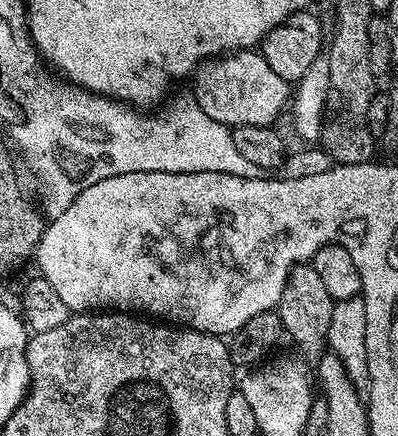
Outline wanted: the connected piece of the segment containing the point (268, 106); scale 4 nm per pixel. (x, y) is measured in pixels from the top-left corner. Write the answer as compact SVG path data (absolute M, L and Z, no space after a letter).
M257 49L236 50L233 54L219 57L198 67L192 75L194 86L192 93L194 99L220 124L231 128L236 126L274 126L277 118L281 116L282 109L287 109L292 98L291 83L286 82L280 76L276 76L275 70L268 65L268 60Z

